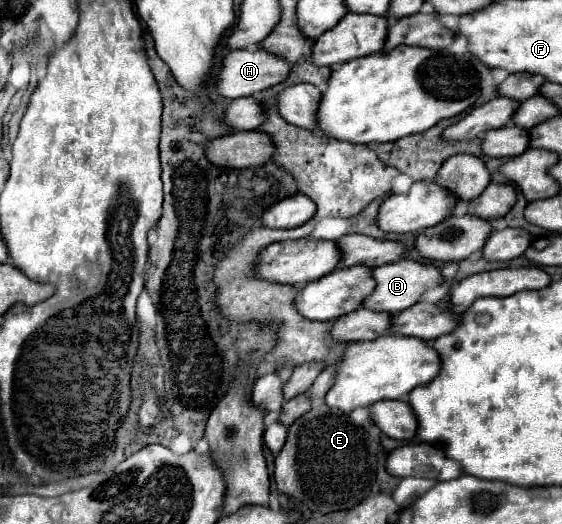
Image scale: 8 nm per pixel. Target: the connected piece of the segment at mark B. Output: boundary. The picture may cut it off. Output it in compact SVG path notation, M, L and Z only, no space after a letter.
M399 260L399 262L393 262L393 264L383 264L379 268L373 270L373 278L377 282L377 288L375 292L365 298L363 306L369 308L369 310L377 310L377 312L387 312L387 314L395 314L395 312L403 312L407 308L411 308L413 304L419 302L419 298L439 286L441 282L445 282L441 270L433 264L423 264L423 262L417 262L417 260Z

